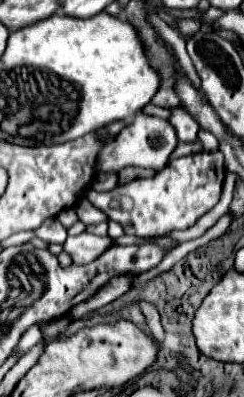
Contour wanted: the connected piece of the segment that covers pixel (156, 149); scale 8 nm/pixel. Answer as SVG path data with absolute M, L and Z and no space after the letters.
M136 114L136 118L104 148L100 150L98 156L98 170L122 170L124 166L142 166L142 168L156 168L162 170L168 162L168 156L176 148L178 138L174 128L170 126L168 120L156 118L156 116L146 116L146 114Z

